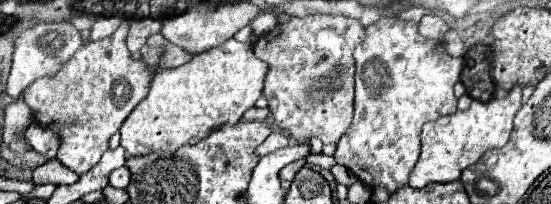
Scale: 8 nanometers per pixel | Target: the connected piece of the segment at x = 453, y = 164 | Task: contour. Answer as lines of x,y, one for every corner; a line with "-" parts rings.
513,87
503,99
491,99
487,103
473,101
465,111
457,111
453,115
439,117
435,123
427,123
421,131
421,157
409,177
409,185
425,187
433,181
449,183
459,179
461,171
475,165
485,151
501,147
509,141
513,117
521,109
521,105
521,87

